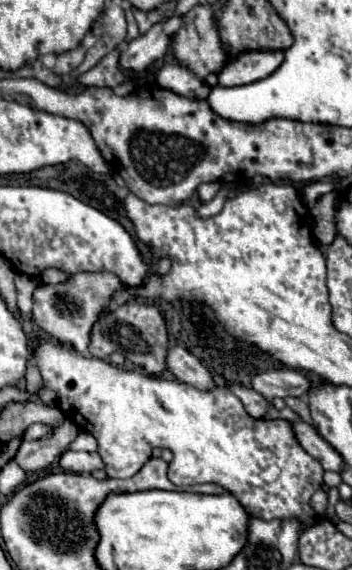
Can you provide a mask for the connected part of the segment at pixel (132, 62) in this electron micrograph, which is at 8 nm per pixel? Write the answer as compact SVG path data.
M158 23L148 33L128 43L126 51L122 51L120 55L120 67L132 73L146 73L150 65L166 55L168 47L170 37L162 33L162 23Z

